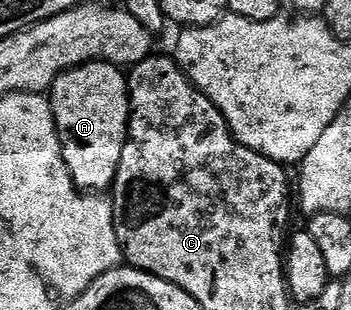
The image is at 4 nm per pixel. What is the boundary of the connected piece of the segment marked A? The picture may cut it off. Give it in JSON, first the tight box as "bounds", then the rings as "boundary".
{"bounds":[48,61,130,195],"boundary":[[[90,61],[60,74],[48,90],[56,131],[68,163],[68,171],[79,191],[102,195],[113,186],[120,155],[130,132],[130,86],[125,72],[109,61]]]}

